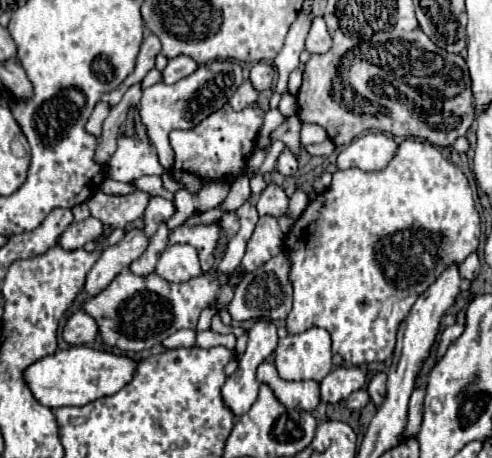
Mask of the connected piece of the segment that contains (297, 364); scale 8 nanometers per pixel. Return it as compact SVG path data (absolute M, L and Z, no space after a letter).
M309 328L279 340L275 366L283 380L323 380L331 372L331 336L323 328Z

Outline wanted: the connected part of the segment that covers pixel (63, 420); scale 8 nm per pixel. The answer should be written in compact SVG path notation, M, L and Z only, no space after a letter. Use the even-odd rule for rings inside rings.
M71 346L67 350L57 350L55 354L43 356L41 360L33 362L31 366L27 366L25 372L23 372L23 380L25 380L25 384L29 386L29 390L33 392L35 400L39 404L43 404L47 408L57 408L55 416L57 416L57 424L59 424L59 430L61 430L59 436L63 437L75 426L75 422L73 422L75 418L77 418L78 424L104 407L119 401L137 384L176 354L185 355L190 349L167 350L167 352L161 352L157 356L149 356L145 360L139 360L137 368L135 368L135 360L133 358L117 356L117 354L111 354L111 352L93 350L89 346ZM127 380L131 380L131 382L127 384ZM99 396L103 396L103 398L99 398ZM73 406L79 406L79 408L73 408Z

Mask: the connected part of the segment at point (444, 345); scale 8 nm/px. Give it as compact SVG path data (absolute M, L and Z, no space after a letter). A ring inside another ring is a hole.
M453 324L453 326L447 326L443 332L441 332L441 340L439 340L439 348L437 348L437 360L443 358L443 354L447 352L451 340L455 340L455 336L461 336L463 332L463 326L461 324Z

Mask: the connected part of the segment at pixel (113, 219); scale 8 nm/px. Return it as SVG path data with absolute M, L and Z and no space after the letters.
M95 192L89 200L90 213L105 226L105 234L109 234L117 226L125 226L143 216L143 210L149 204L151 194L135 192L129 196L109 196L103 192Z

